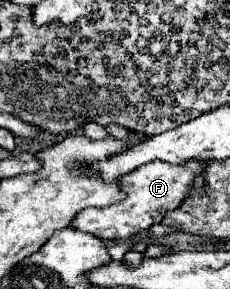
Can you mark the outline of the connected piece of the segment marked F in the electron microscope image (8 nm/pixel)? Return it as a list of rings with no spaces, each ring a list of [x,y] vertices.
[[[155,160],[139,166],[131,174],[123,176],[123,192],[125,200],[105,206],[105,208],[87,208],[79,212],[75,222],[71,224],[77,230],[85,230],[101,240],[127,240],[143,230],[149,230],[155,224],[161,224],[169,210],[175,210],[183,204],[185,198],[191,196],[195,186],[195,178],[205,170],[203,162],[185,162],[185,164],[167,164],[163,160]]]

